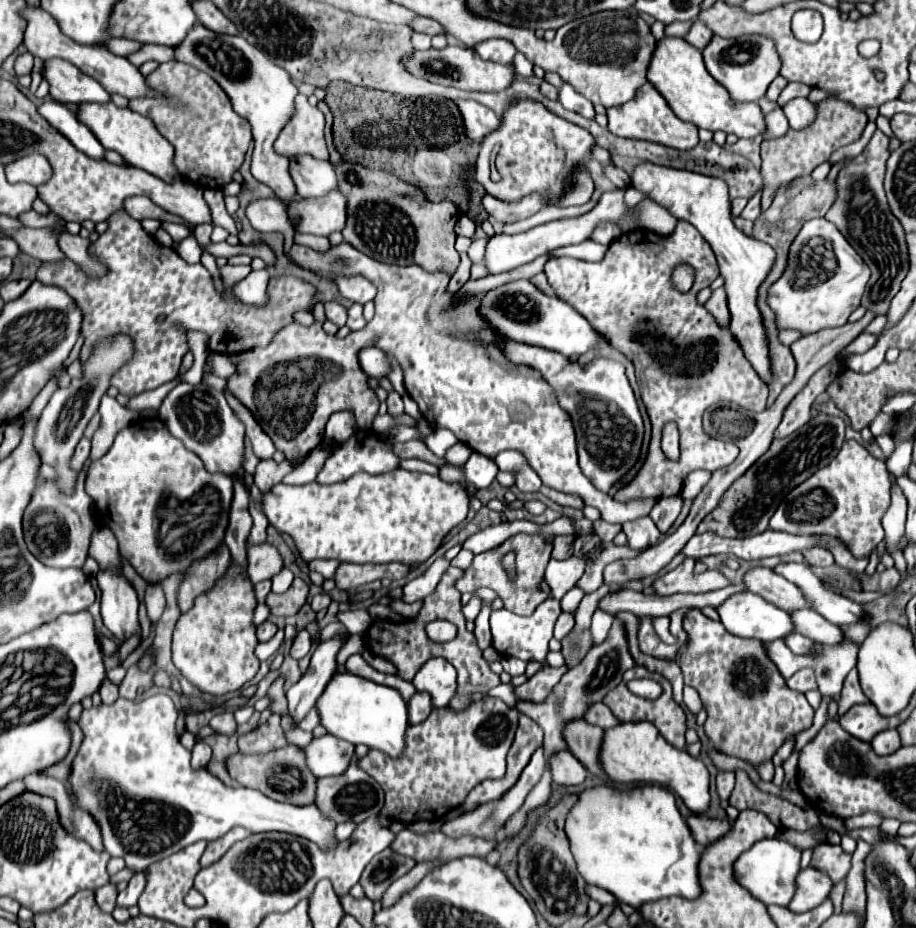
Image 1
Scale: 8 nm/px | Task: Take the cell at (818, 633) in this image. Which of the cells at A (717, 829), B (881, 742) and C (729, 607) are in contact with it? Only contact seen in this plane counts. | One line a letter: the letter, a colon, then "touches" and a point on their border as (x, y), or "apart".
A: apart
B: apart
C: touches (792, 621)

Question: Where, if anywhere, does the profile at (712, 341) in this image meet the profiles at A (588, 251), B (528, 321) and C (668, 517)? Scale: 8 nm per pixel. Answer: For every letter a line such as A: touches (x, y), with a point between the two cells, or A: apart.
A: touches (582, 259)
B: touches (581, 315)
C: touches (667, 496)

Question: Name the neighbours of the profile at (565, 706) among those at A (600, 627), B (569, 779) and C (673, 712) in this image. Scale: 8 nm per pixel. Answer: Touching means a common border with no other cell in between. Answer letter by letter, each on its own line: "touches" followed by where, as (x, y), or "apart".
A: touches (607, 632)
B: touches (557, 752)
C: touches (618, 683)

